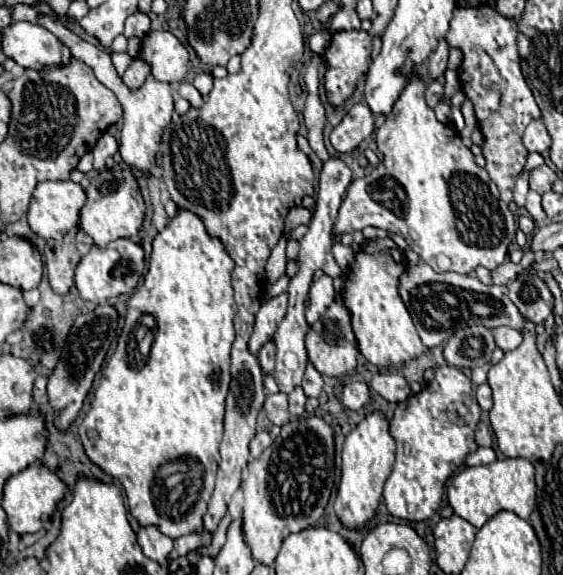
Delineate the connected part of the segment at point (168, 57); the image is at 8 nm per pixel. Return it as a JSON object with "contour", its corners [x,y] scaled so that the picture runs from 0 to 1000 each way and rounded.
{"contour":[[[265,56],[250,70],[247,97],[265,111],[275,139],[321,143],[332,132],[336,90],[304,56]]]}

